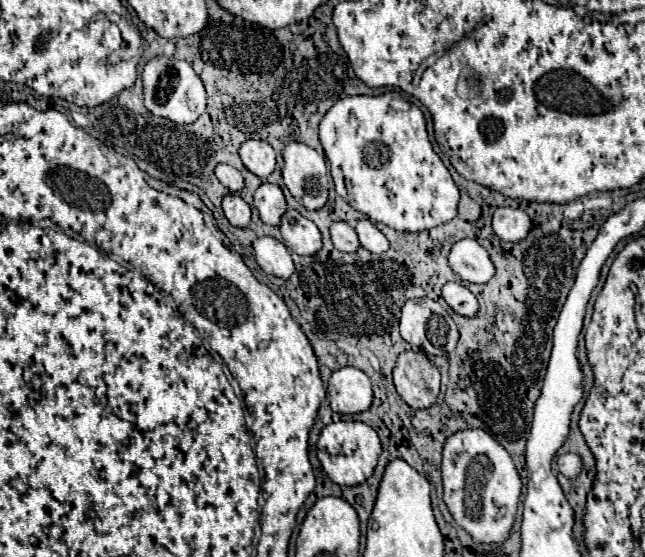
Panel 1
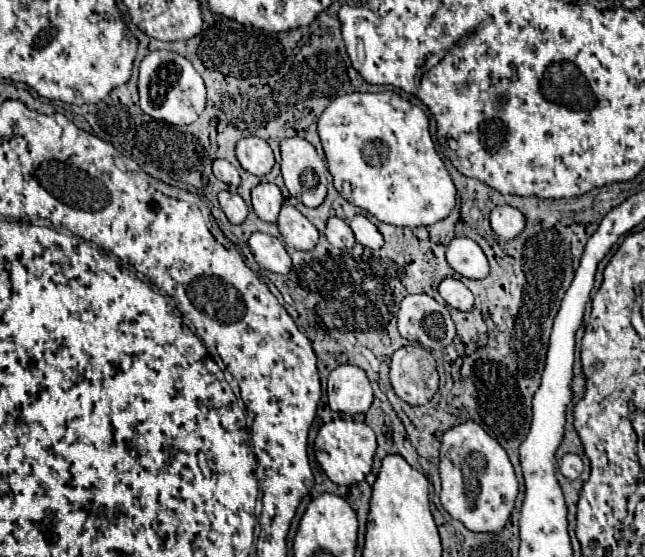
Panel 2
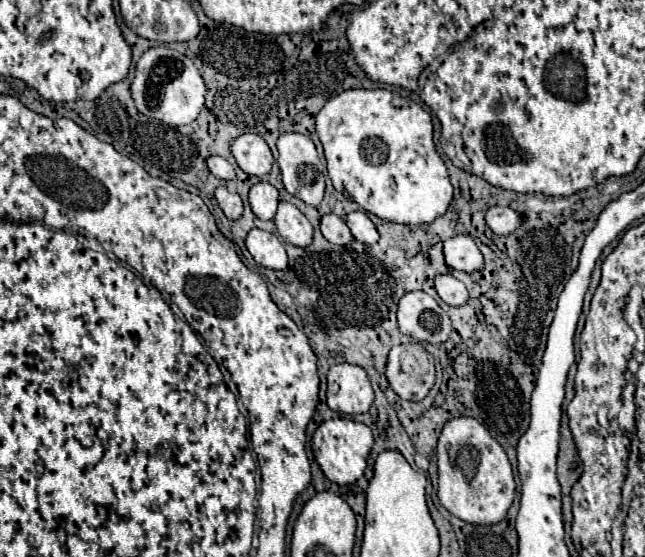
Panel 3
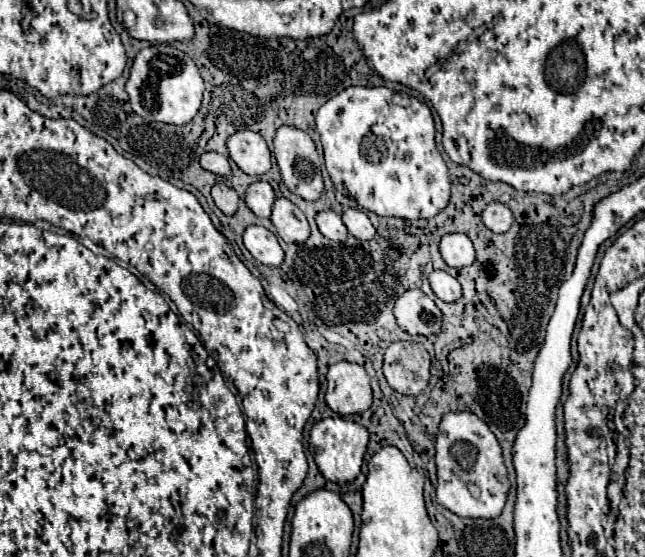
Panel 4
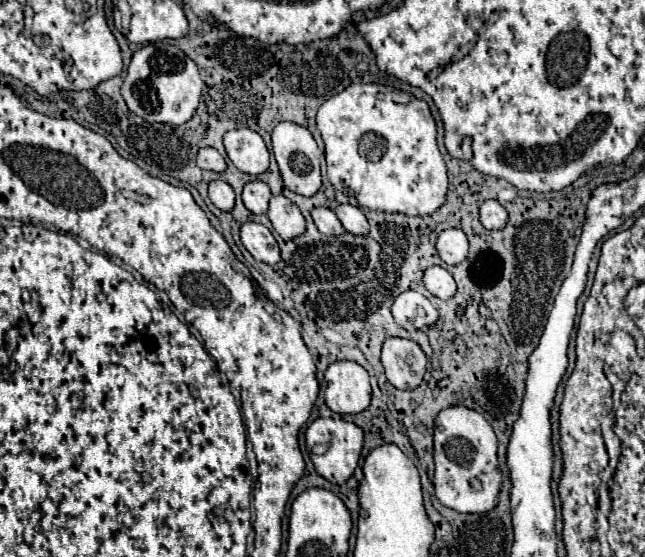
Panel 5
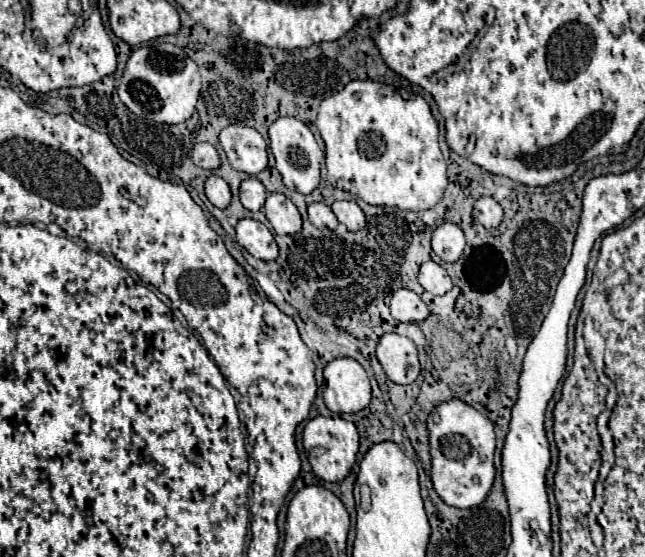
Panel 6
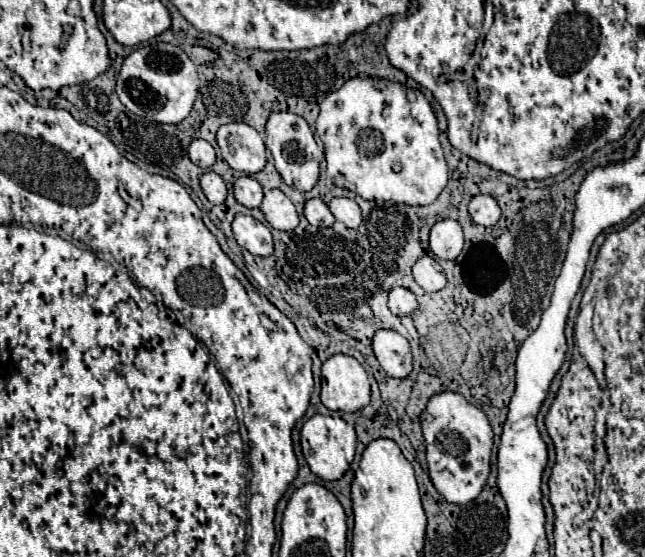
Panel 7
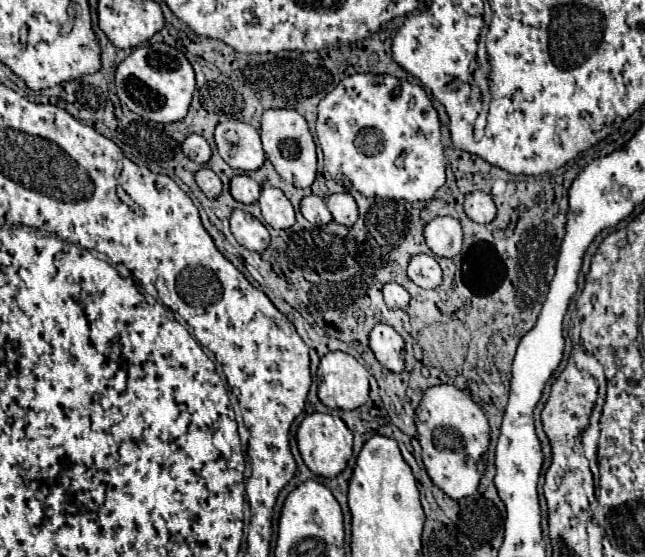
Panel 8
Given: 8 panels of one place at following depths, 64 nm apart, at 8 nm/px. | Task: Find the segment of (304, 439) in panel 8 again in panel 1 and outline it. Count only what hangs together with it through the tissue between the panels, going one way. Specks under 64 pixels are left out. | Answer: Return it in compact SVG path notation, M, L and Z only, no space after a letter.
M340 420L324 426L324 430L320 432L320 440L316 444L316 454L332 482L336 482L338 486L358 486L372 476L376 462L382 454L382 446L378 432L368 424Z

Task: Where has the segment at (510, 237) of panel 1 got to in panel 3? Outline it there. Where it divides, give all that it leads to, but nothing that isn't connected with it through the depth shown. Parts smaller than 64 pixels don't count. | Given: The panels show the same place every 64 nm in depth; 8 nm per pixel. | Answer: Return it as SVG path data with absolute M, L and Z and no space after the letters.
M492 206L486 214L486 224L498 236L508 236L520 226L520 216L510 206Z

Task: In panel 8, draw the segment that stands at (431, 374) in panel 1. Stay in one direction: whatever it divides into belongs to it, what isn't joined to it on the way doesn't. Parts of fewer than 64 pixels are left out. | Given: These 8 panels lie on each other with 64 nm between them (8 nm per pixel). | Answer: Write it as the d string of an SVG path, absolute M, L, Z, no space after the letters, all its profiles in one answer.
M376 324L370 332L370 348L386 370L404 372L404 338L392 326Z

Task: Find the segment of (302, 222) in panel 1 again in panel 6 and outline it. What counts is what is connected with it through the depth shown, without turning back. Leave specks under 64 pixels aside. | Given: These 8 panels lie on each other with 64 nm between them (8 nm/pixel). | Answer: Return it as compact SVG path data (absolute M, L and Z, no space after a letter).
M270 194L264 204L264 214L278 234L296 234L302 230L302 216L284 194Z

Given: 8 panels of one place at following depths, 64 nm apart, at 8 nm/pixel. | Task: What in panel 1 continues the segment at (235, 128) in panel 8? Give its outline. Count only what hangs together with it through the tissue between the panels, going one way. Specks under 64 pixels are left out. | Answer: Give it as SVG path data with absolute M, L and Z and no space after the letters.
M246 140L240 148L240 158L244 166L260 178L270 176L276 168L276 152L268 142L262 140Z

